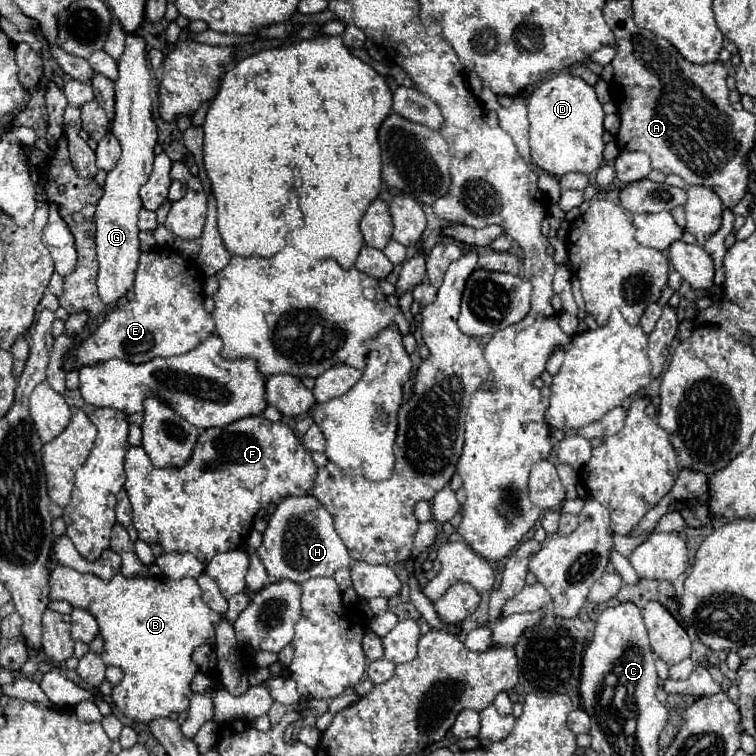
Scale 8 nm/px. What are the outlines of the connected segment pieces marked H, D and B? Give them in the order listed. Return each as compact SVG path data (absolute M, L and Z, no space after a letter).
M312 495L286 497L270 515L268 527L262 535L264 539L258 547L258 555L270 581L290 579L294 583L302 583L310 577L330 577L352 563L344 541L334 531L334 515L328 513Z
M558 73L540 83L528 97L528 119L530 119L530 149L532 161L542 171L562 177L566 173L592 173L604 157L604 111L598 101L594 87L580 77L570 73Z
M56 563L50 571L50 601L56 599L64 599L72 607L86 609L96 617L100 635L104 639L102 661L124 671L122 681L112 689L112 701L126 717L134 719L136 723L150 723L154 719L168 717L170 713L182 713L188 709L190 697L194 695L190 683L198 673L198 665L192 661L192 651L204 643L214 645L214 625L222 619L222 615L214 611L210 615L210 607L202 601L202 591L194 577L174 581L166 577L124 577L122 573L116 573L110 581L102 581L96 575L78 573Z

